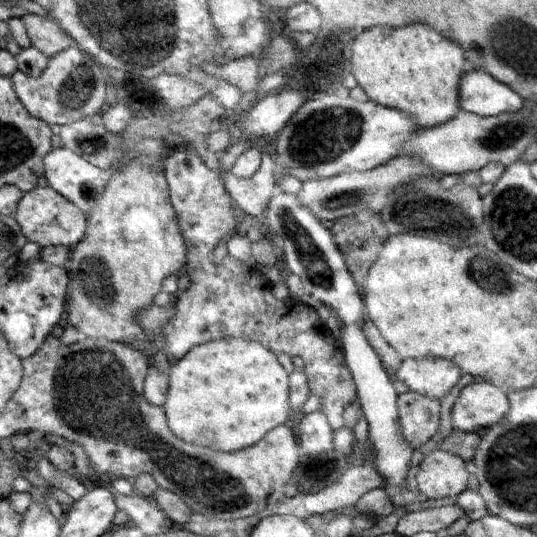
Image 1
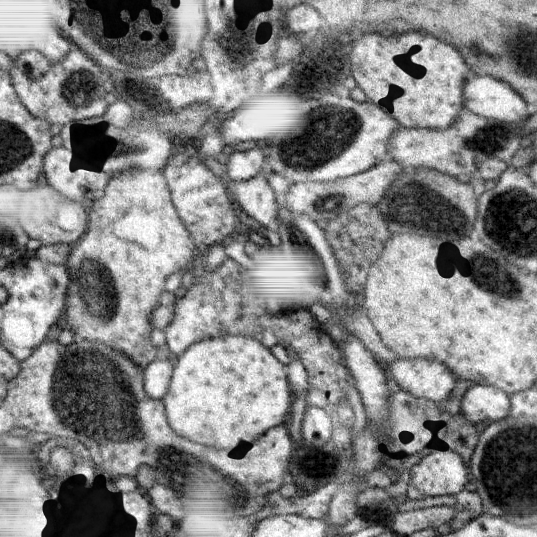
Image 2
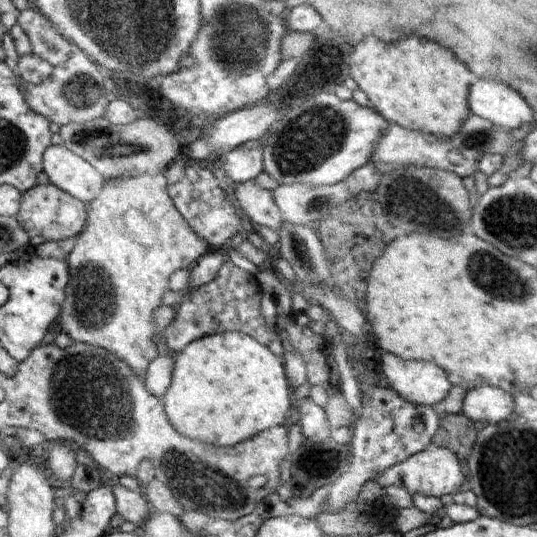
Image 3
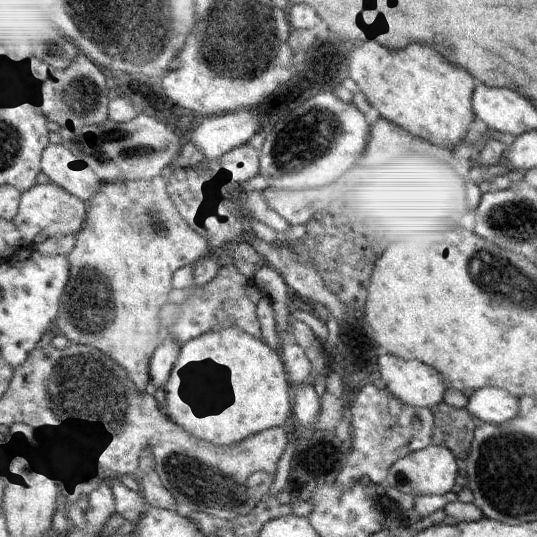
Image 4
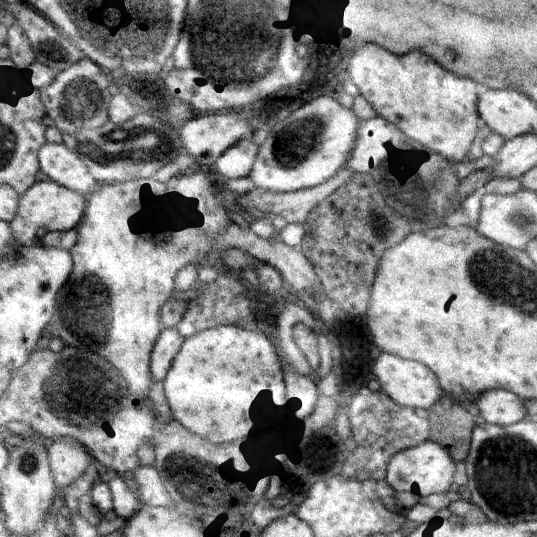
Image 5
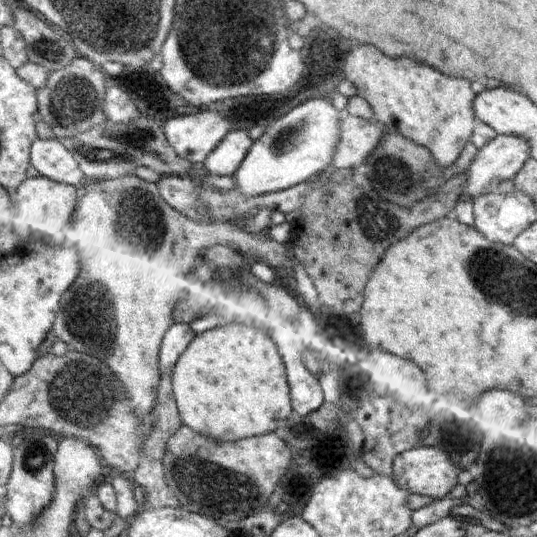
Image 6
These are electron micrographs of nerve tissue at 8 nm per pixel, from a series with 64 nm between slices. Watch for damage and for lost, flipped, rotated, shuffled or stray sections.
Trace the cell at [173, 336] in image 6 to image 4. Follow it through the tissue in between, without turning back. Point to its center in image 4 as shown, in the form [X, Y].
[161, 364]

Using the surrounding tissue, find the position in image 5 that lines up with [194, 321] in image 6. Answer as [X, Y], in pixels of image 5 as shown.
[187, 319]

